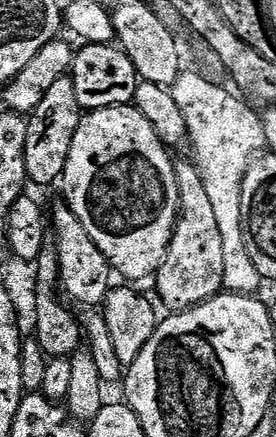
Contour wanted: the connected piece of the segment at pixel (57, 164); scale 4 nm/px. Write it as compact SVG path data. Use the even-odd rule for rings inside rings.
M71 76L59 77L46 91L42 103L27 118L26 131L26 171L28 181L36 185L52 185L61 180L66 167L66 159L70 155L70 143L74 143L74 135L80 126L82 110L78 103L78 95L74 95L74 83Z

